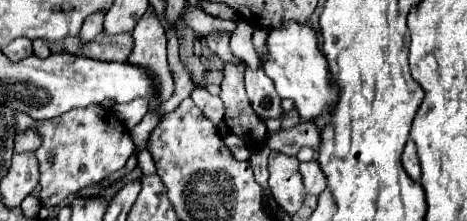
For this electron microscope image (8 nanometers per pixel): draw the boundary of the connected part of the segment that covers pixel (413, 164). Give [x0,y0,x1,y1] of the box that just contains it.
[402,140,420,180]

